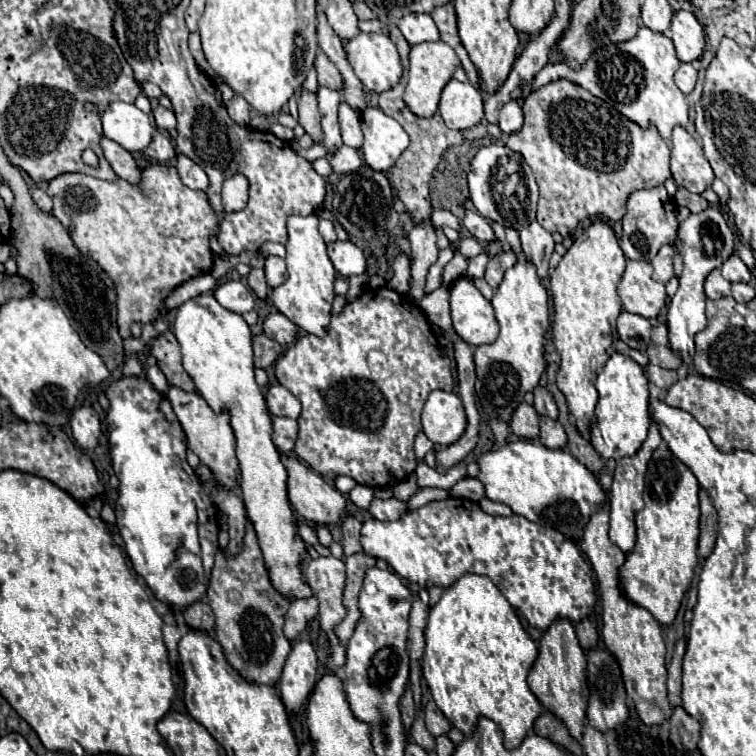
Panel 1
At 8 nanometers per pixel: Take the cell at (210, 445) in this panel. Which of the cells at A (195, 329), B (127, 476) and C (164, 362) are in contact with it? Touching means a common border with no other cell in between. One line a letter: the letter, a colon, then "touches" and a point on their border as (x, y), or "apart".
A: touches (232, 430)
B: touches (178, 420)
C: touches (182, 388)

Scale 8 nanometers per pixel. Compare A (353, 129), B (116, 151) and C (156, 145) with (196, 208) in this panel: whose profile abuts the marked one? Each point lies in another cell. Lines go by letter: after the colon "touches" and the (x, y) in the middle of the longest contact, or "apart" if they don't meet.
A: apart
B: touches (132, 182)
C: touches (159, 162)

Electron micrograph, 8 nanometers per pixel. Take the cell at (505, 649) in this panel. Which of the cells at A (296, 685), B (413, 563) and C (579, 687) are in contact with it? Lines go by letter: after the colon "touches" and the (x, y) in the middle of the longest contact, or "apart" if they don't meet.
A: apart
B: touches (515, 612)
C: touches (528, 675)

